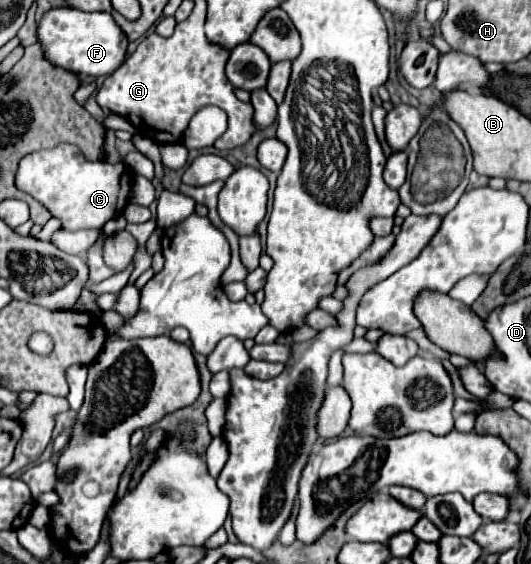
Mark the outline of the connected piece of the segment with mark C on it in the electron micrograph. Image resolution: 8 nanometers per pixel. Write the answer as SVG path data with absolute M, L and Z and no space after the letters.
M59 144L51 150L27 154L19 162L17 188L43 202L51 214L63 222L65 230L91 230L103 228L105 222L123 214L125 206L129 204L127 196L121 196L121 178L125 172L127 168L123 162L89 162L83 158L77 146Z

